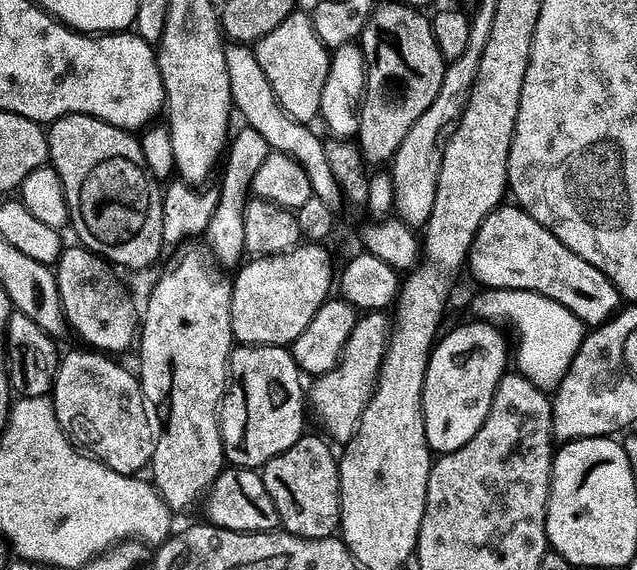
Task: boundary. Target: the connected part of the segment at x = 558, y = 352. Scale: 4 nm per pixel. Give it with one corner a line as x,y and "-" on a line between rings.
483,289
470,302
471,316
478,322
489,322
493,324
502,324
504,320
510,322
520,340
518,346
518,368
517,373
525,377
535,387
547,394
553,393
562,383
567,375
570,366
575,358
575,351
579,350
588,333
586,325
577,318
570,310
556,303
540,294
532,298
532,292
520,293
512,290
498,290
498,289

